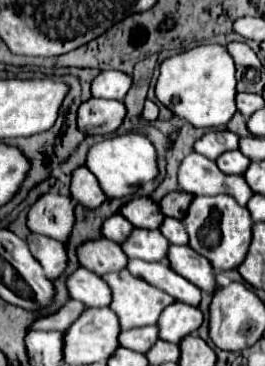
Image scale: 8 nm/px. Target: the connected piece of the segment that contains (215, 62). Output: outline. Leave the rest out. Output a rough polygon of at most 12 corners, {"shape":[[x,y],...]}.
{"shape":[[198,45],[160,65],[156,97],[194,127],[236,113],[234,59]]}

